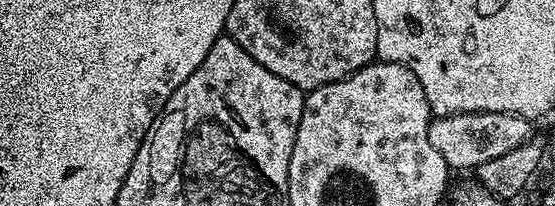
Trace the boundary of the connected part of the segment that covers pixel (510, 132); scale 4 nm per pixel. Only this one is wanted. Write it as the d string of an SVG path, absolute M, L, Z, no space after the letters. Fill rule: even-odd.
M460 113L459 115L439 115L431 118L428 129L428 141L432 141L432 146L436 148L436 153L444 157L446 166L455 172L476 169L484 165L484 161L492 161L496 157L504 157L504 153L512 153L521 143L531 138L531 120L513 115L512 113Z

